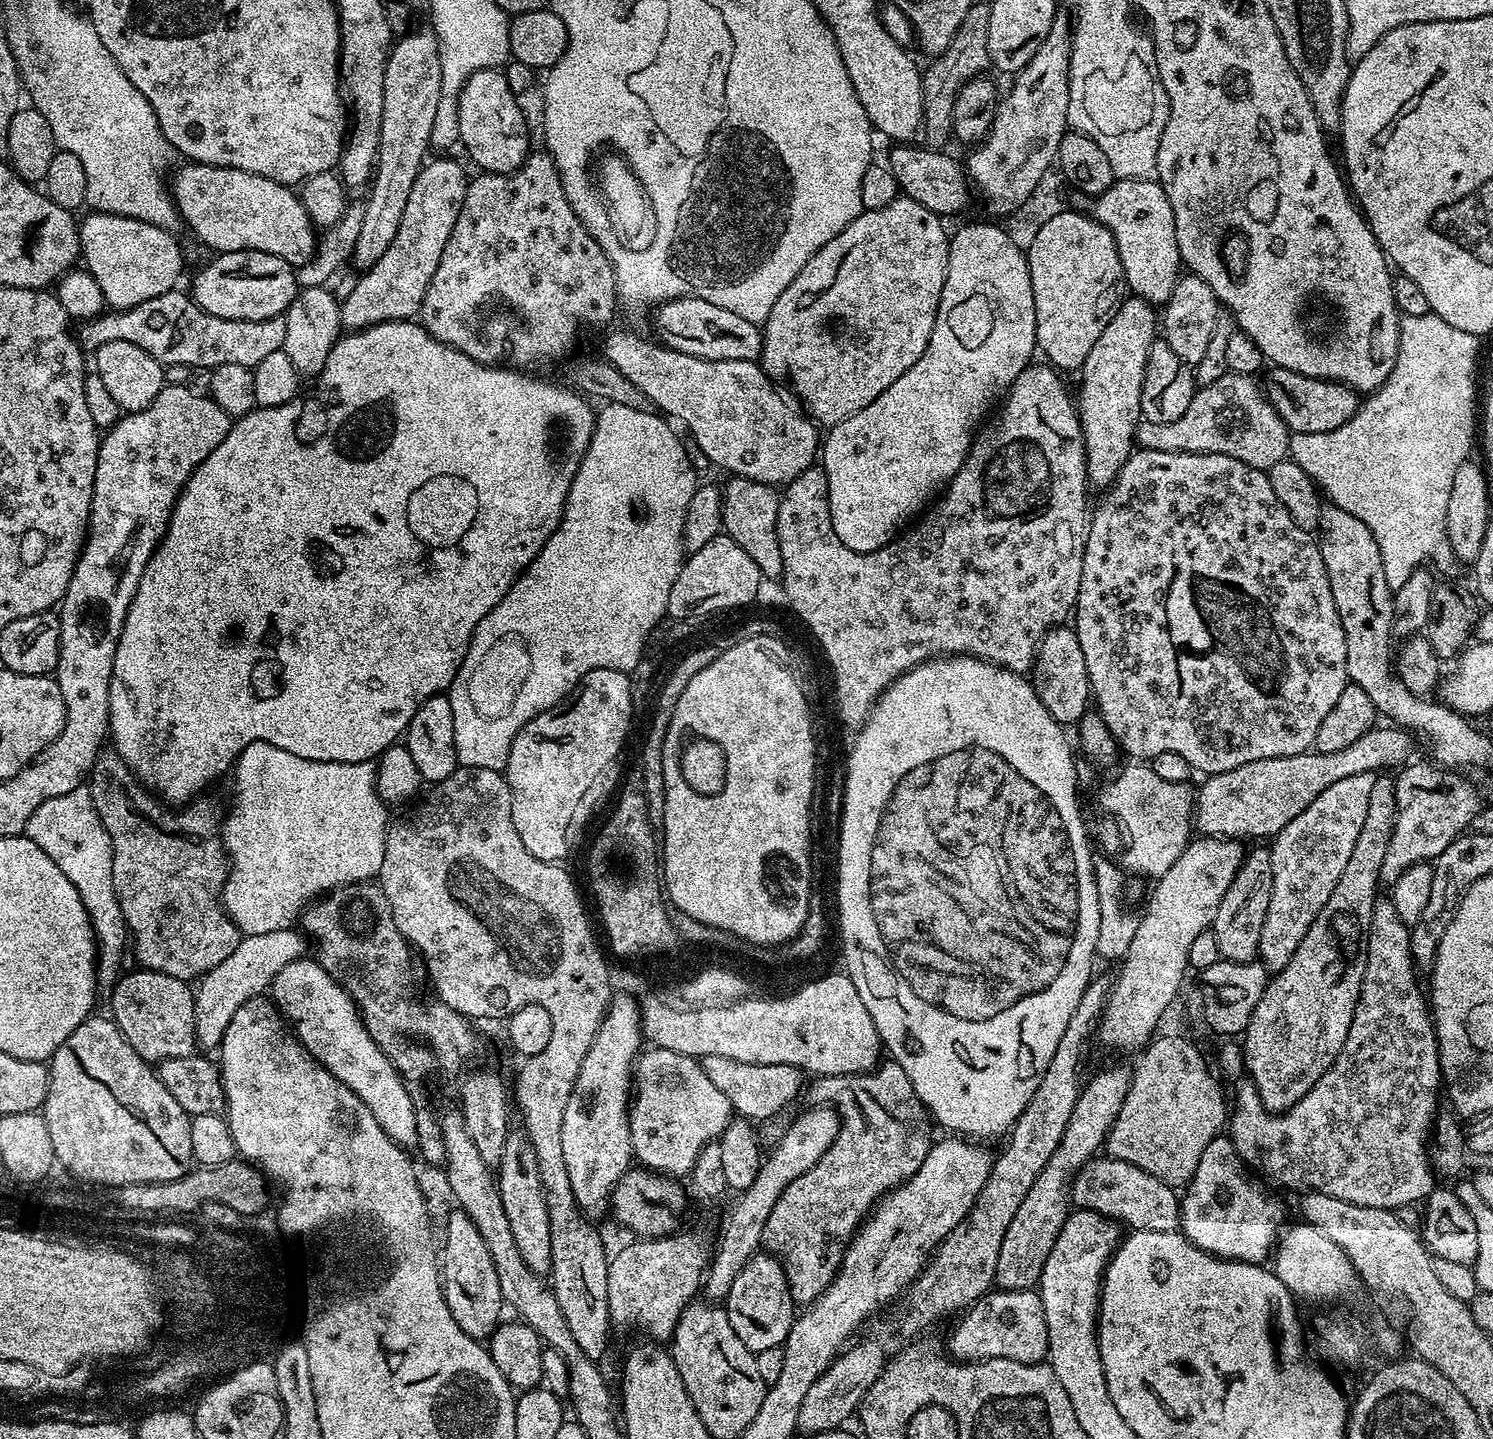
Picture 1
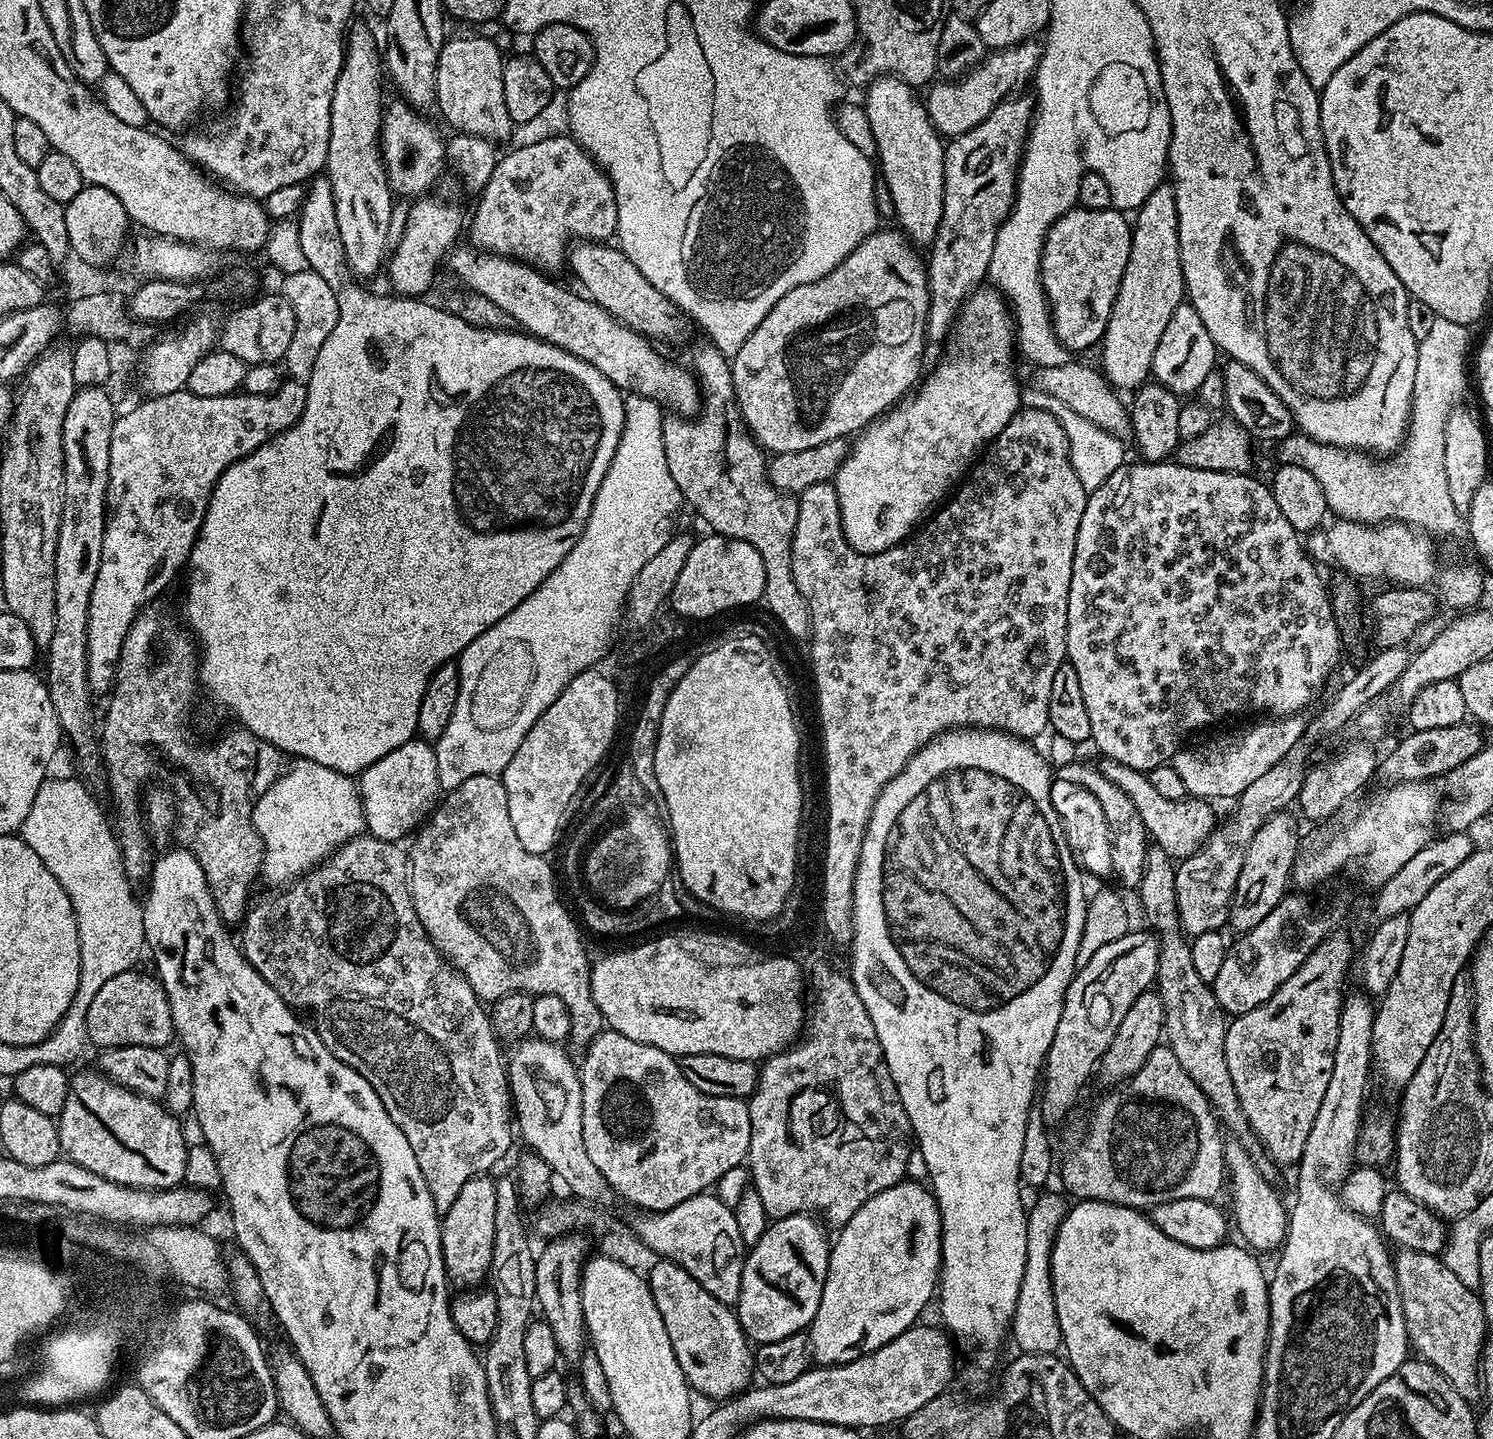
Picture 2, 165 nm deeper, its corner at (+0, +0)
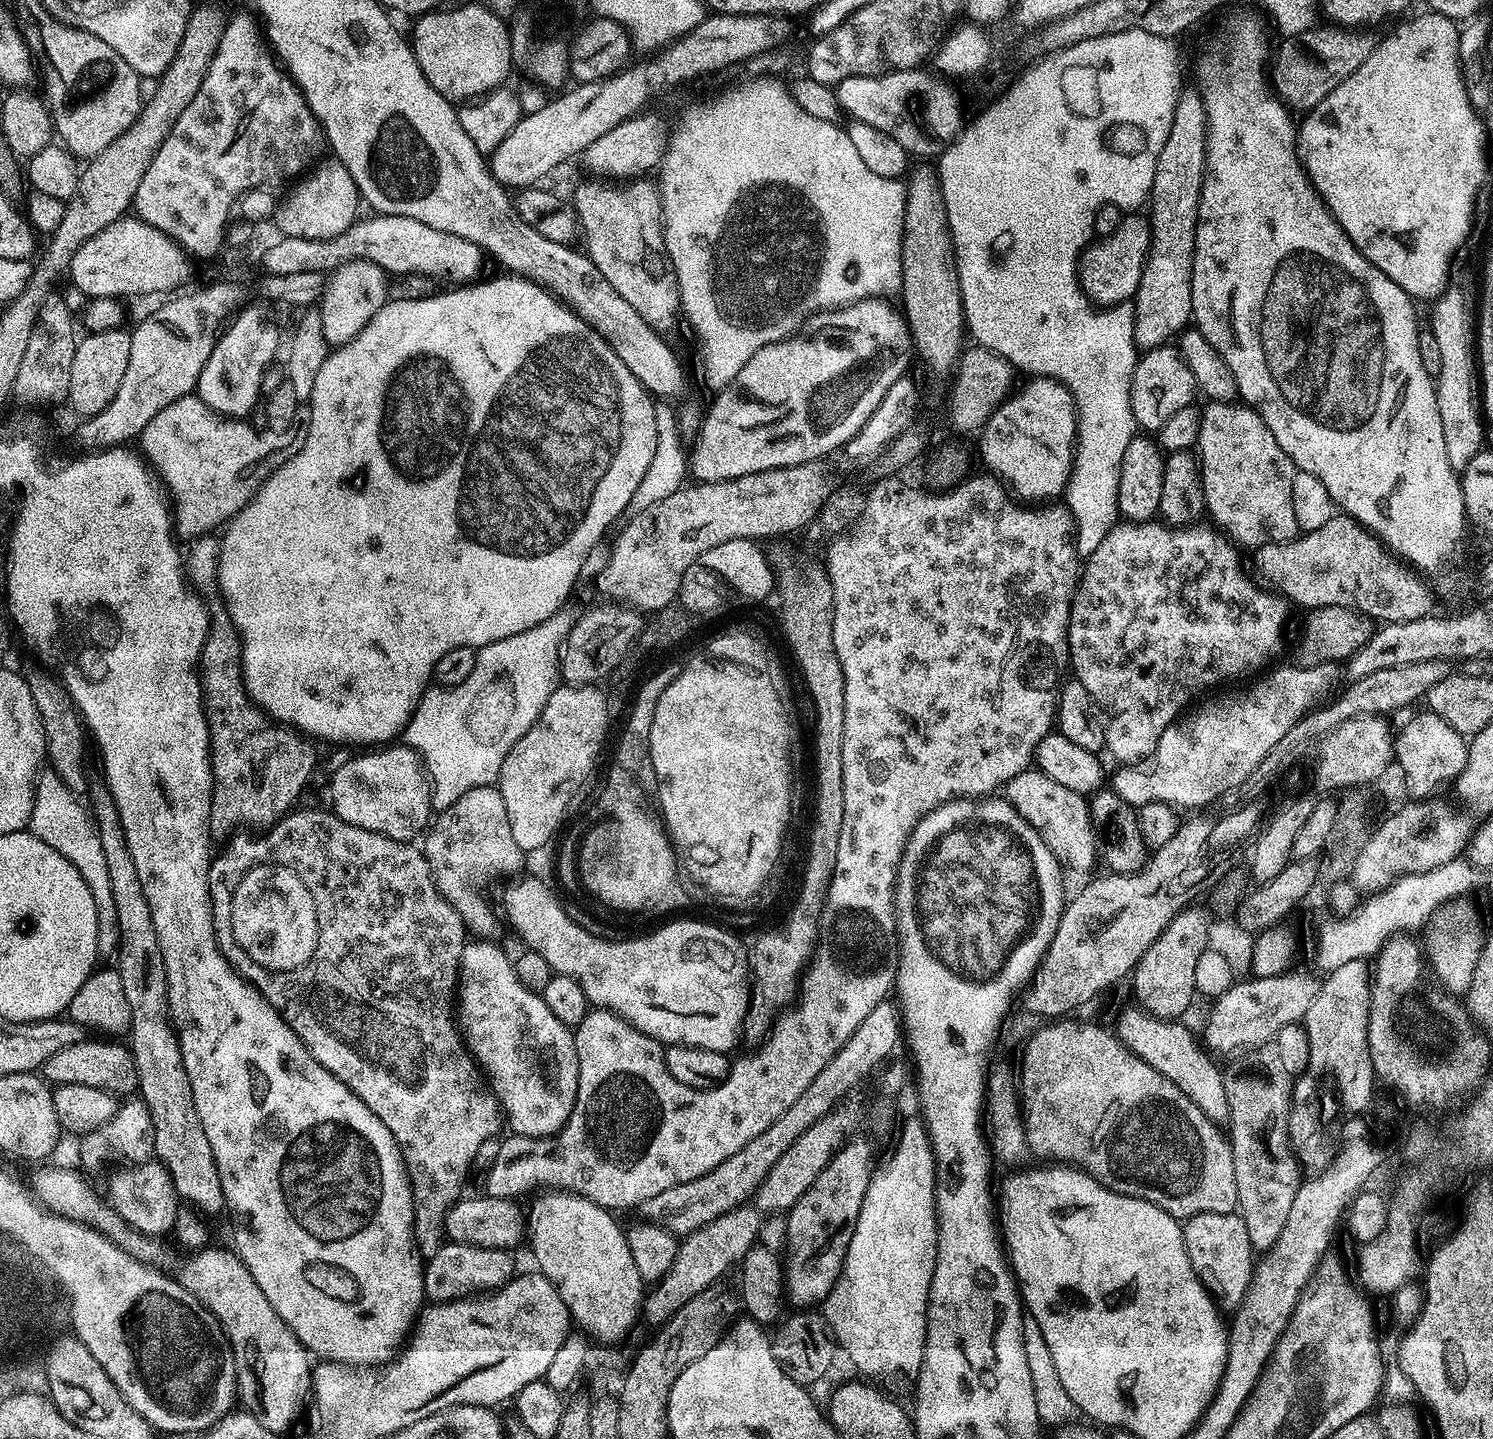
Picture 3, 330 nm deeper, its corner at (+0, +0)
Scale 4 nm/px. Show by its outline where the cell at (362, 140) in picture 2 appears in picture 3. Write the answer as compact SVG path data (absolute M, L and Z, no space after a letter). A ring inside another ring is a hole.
M347 260L339 264L327 277L324 294L318 301L318 309L322 318L322 333L330 346L339 346L354 339L382 310L382 306L388 303L388 281L389 277L374 262L369 260Z

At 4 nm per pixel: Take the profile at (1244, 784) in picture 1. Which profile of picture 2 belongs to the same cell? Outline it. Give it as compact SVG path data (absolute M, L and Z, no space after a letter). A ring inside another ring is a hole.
M1107 758L1101 759L1098 770L1114 786L1118 786L1134 802L1134 810L1138 818L1144 823L1144 831L1150 837L1151 843L1157 848L1166 850L1173 861L1179 862L1193 856L1196 849L1207 840L1208 836L1218 827L1216 812L1211 803L1203 798L1185 798L1175 800L1174 798L1162 798L1154 786L1150 786L1147 775L1130 766L1122 766L1122 762L1114 762Z

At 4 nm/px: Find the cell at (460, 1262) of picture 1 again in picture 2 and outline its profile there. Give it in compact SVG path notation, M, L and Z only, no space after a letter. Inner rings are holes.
M488 1174L470 1178L450 1210L441 1215L440 1249L443 1252L444 1270L453 1285L476 1286L479 1280L487 1281L492 1270L494 1254L494 1190L496 1180Z

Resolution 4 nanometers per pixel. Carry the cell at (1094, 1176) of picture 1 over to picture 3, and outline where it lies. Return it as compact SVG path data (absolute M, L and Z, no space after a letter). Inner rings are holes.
M1236 1212L1226 1214L1198 1214L1183 1221L1184 1244L1194 1270L1209 1292L1218 1297L1219 1303L1229 1310L1239 1307L1250 1286L1254 1253L1246 1222Z

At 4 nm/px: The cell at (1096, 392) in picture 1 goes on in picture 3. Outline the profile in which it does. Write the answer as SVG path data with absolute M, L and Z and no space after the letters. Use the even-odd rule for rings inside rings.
M1181 91L1174 122L1170 122L1170 134L1162 146L1162 154L1158 154L1158 166L1154 166L1154 186L1146 212L1152 241L1132 304L1134 342L1140 350L1165 347L1171 341L1168 339L1185 331L1192 320L1192 263L1198 202L1204 181L1206 132L1199 93Z

